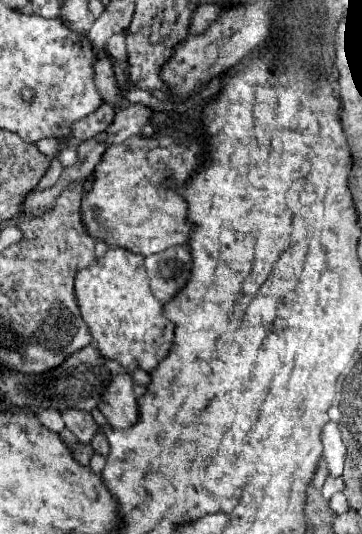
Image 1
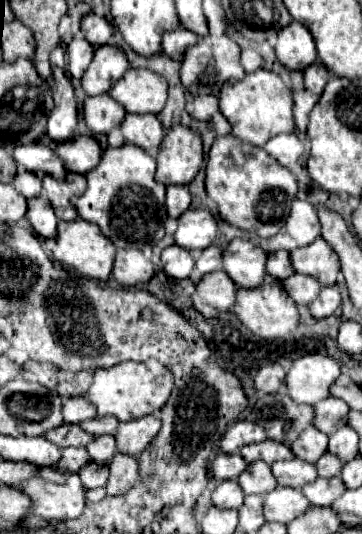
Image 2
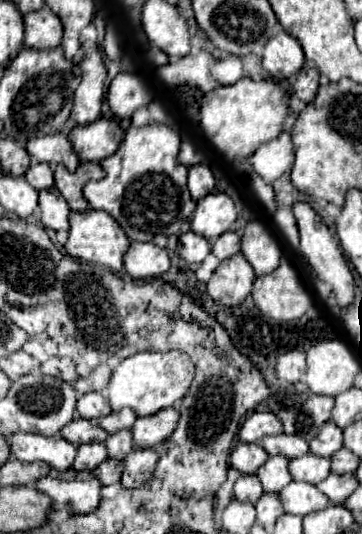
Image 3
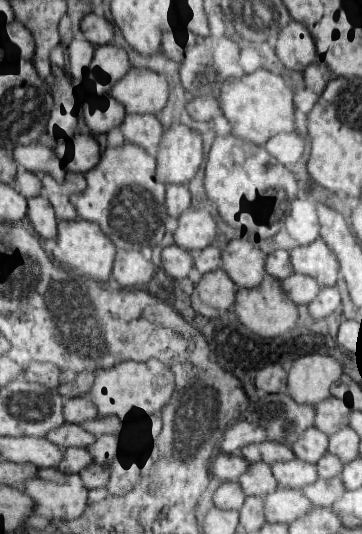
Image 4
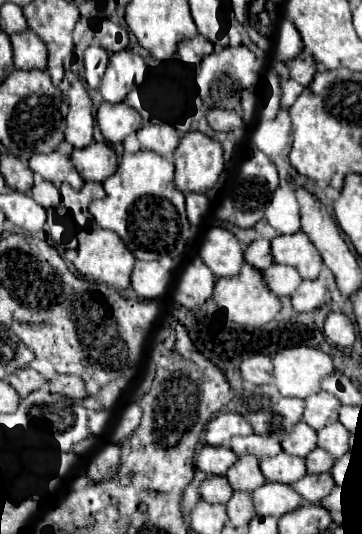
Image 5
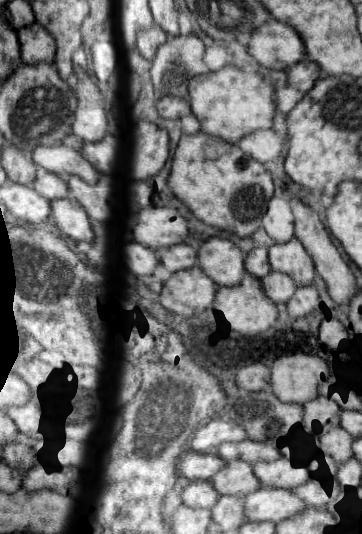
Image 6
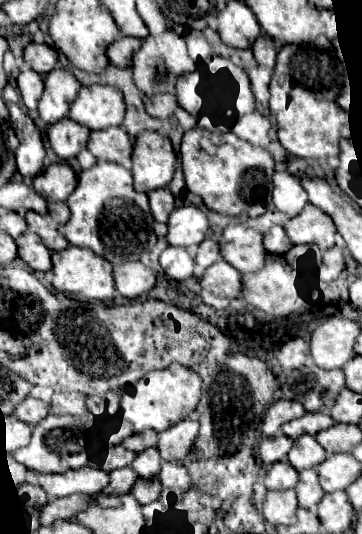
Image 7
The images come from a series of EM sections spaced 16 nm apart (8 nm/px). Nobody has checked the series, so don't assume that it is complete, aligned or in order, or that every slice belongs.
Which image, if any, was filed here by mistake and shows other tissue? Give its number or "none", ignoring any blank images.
1

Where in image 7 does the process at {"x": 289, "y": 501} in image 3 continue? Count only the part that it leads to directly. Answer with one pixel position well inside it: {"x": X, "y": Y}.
{"x": 336, "y": 472}

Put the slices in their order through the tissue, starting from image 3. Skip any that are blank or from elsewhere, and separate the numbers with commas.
3, 5, 6, 4, 2, 7

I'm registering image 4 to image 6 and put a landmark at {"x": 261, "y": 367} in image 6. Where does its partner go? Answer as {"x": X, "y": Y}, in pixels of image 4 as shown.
{"x": 279, "y": 368}

